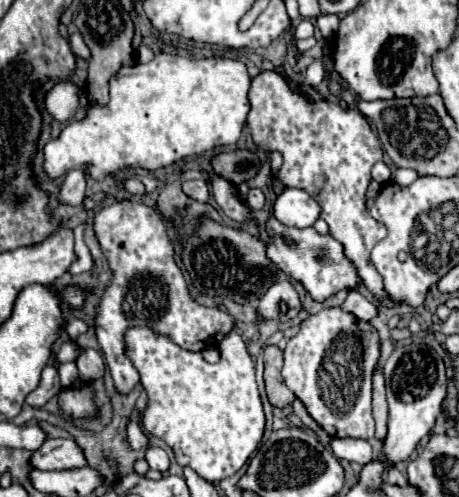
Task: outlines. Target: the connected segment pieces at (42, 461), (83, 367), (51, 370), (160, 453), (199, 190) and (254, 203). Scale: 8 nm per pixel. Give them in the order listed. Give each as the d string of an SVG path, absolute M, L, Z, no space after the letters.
M48 438L42 444L42 448L34 452L32 464L38 470L68 470L68 468L84 468L88 466L88 460L74 440Z
M82 350L78 356L78 372L84 382L94 382L104 376L104 360L96 350Z
M48 364L44 370L42 370L42 380L40 380L40 386L26 398L26 404L34 406L34 408L42 408L50 398L58 396L58 390L60 390L60 380L58 380L58 372L52 364Z
M152 446L146 450L146 462L150 464L152 470L160 470L160 472L168 470L168 466L170 466L168 454L162 448L152 448Z
M192 180L192 182L186 182L186 184L182 186L182 190L184 190L188 196L192 196L194 200L202 202L202 204L206 204L208 198L210 198L210 188L208 188L206 180Z
M258 188L250 189L246 203L251 209L258 210L264 206L265 196Z

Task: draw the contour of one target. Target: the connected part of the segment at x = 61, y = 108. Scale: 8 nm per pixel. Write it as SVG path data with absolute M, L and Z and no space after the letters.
M60 82L54 86L54 90L44 98L44 106L56 120L66 122L74 116L74 112L80 106L78 88L72 82Z

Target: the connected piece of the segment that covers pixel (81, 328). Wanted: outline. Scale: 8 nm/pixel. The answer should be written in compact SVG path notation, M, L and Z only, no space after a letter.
M74 318L74 320L70 320L70 324L66 326L66 332L68 332L68 334L70 334L70 338L74 340L76 336L80 336L80 334L88 332L88 324L86 324L84 320L80 320L80 318Z

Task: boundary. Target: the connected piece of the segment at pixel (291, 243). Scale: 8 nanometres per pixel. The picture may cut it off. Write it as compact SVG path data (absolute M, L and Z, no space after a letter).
M274 216L266 220L266 234L268 234L268 244L266 244L268 258L276 264L278 270L298 280L306 288L306 292L312 296L314 302L322 304L324 300L328 300L340 290L350 292L360 286L362 280L356 272L356 266L344 254L344 246L330 234L322 236L314 228L284 226Z

